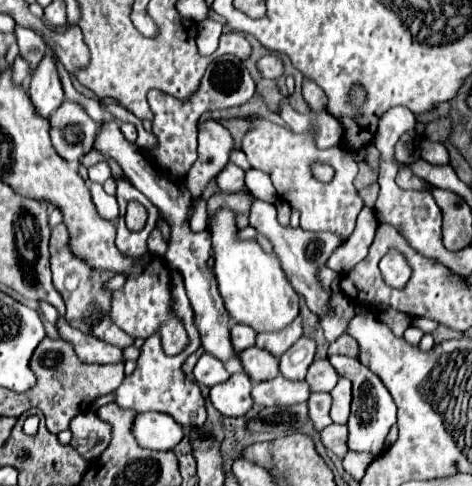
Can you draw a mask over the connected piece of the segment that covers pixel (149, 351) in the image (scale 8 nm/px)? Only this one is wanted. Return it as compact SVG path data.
M179 272L173 274L173 296L177 296L177 316L181 316L185 320L185 328L187 328L187 336L189 336L187 348L175 356L167 356L161 352L161 340L157 340L157 336L151 336L149 340L145 340L145 344L141 348L141 356L137 360L135 372L125 376L121 386L113 394L115 394L115 404L119 408L131 408L135 412L149 412L149 408L153 408L153 410L157 408L155 412L173 416L179 426L189 430L189 428L201 428L207 414L205 414L205 398L201 396L199 386L193 380L187 380L185 374L181 372L183 360L199 348L199 338L197 338L197 328L193 326L193 312L191 312L189 298L185 294L183 278L179 276Z

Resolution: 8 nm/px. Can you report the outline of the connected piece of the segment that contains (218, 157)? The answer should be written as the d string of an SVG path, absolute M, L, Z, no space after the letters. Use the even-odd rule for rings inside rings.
M205 120L199 124L199 160L187 176L187 190L193 198L201 196L207 182L223 170L231 148L231 134L221 124L215 120Z

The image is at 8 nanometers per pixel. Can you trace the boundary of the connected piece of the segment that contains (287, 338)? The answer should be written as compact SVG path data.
M297 318L289 328L285 328L285 332L271 332L271 334L257 334L257 348L263 348L267 352L271 352L273 356L281 356L285 350L289 350L297 338L301 338L303 330L301 330L301 318Z

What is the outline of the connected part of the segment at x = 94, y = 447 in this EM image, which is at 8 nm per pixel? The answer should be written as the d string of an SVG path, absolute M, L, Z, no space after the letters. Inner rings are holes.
M81 412L77 414L71 424L71 446L85 458L95 460L109 444L109 424L103 424L103 420L97 418L95 412Z

